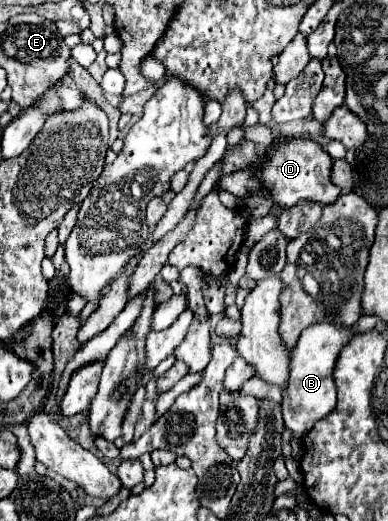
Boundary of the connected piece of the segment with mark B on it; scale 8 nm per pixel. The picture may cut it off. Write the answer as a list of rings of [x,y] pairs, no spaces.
[[[319,322],[303,330],[295,350],[291,352],[289,384],[283,392],[283,420],[295,438],[303,438],[317,420],[325,418],[337,404],[337,390],[333,382],[333,368],[337,356],[353,336],[351,328],[333,326],[333,322]]]

